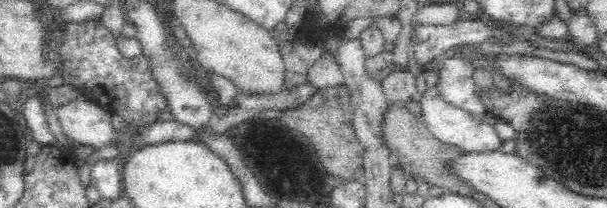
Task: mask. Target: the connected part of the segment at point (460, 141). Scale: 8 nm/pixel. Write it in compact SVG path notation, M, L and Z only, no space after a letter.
M436 87L427 88L419 102L421 121L427 125L429 132L441 142L459 147L466 153L487 154L501 150L503 140L497 135L493 125L487 124L479 116L449 106L437 96Z

